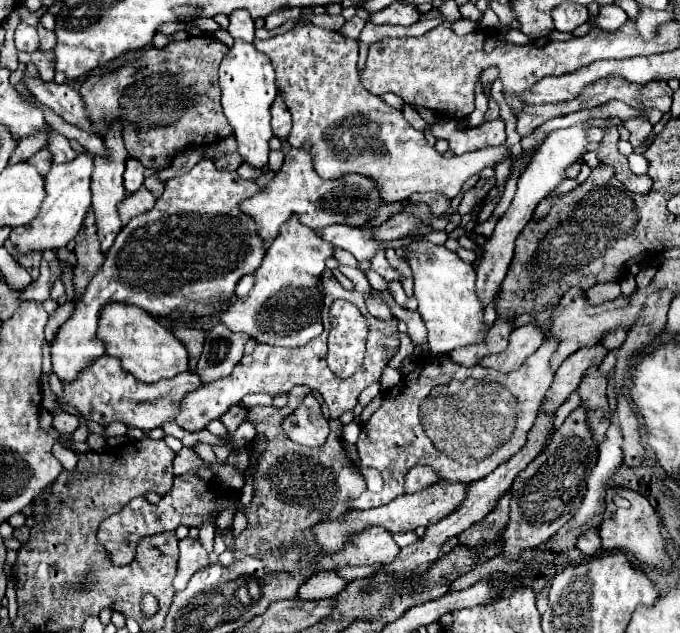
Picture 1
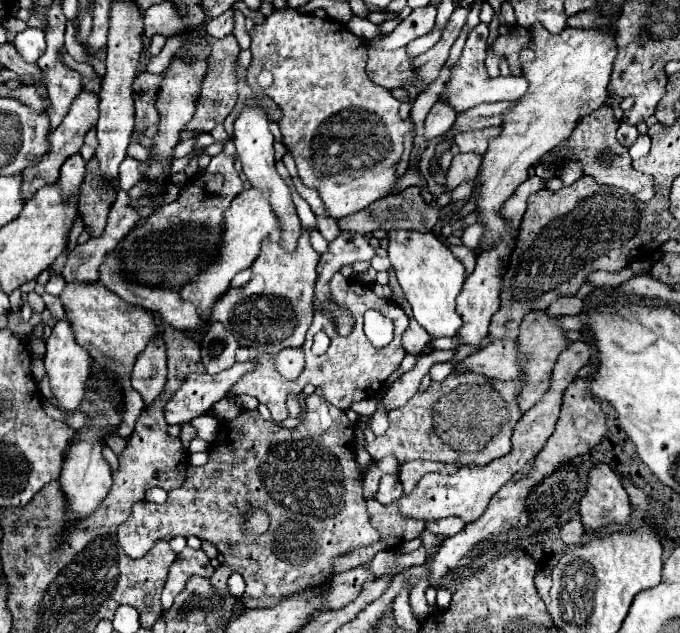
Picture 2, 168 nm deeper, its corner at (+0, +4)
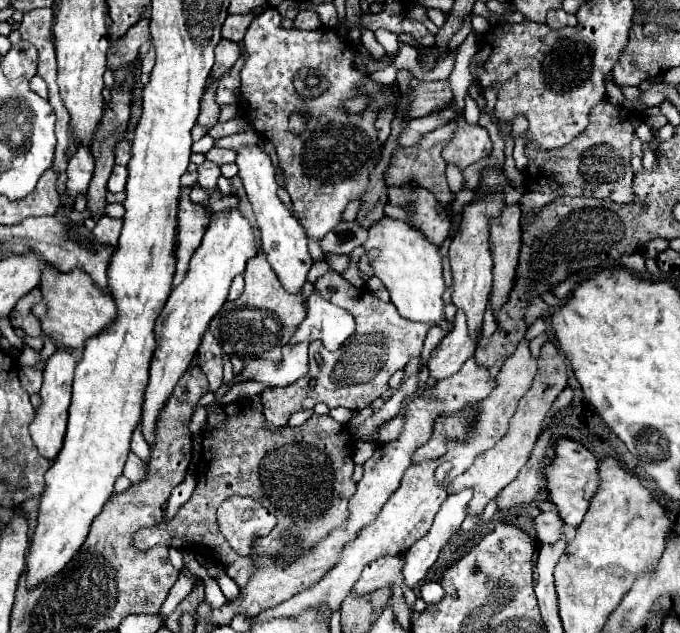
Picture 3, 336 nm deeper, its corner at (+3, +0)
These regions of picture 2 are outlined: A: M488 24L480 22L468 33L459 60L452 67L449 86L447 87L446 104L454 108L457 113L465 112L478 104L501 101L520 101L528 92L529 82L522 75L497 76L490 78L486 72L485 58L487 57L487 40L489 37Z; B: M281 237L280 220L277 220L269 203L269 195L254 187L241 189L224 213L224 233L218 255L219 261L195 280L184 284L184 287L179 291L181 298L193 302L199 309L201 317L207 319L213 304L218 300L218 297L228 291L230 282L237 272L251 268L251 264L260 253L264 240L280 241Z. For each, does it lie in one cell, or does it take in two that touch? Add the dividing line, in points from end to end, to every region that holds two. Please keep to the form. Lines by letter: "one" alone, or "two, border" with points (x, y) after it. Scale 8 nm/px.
A: one
B: one

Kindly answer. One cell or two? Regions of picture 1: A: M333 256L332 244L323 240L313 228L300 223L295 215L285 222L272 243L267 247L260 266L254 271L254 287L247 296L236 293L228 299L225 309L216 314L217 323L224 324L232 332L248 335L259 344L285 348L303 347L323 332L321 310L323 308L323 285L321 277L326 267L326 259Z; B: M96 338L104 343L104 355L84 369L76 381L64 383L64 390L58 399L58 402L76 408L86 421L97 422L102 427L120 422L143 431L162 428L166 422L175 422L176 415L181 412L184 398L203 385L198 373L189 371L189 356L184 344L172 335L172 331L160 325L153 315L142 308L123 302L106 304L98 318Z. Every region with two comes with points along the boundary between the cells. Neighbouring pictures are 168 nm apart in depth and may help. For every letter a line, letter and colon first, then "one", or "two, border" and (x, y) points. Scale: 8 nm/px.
A: one
B: two, border (104, 353), (113, 355), (125, 371), (146, 383), (171, 378), (180, 372), (188, 371)

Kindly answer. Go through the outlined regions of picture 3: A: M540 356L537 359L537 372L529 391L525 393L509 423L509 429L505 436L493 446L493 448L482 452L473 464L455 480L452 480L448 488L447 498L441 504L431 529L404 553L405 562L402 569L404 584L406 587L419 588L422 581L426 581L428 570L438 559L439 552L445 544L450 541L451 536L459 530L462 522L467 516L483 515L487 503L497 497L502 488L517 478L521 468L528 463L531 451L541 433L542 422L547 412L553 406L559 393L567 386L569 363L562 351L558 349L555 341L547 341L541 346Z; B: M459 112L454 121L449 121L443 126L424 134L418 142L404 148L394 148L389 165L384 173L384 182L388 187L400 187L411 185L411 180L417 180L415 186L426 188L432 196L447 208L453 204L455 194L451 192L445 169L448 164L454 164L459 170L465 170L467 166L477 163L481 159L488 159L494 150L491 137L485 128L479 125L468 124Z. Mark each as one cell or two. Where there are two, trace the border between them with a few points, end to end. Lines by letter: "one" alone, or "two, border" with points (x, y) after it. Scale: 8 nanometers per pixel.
A: two, border (450, 495), (465, 487), (471, 489), (473, 494), (467, 506), (468, 515)
B: two, border (454, 121), (456, 127), (440, 153), (440, 156), (447, 164)

